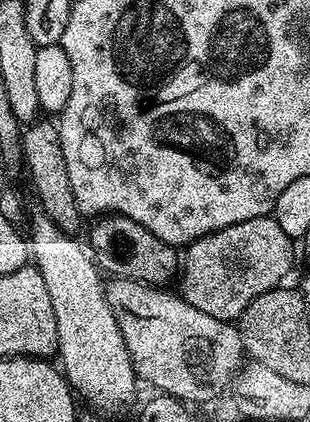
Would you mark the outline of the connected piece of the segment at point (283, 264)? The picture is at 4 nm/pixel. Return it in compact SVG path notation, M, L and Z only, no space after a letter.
M271 215L226 226L187 245L178 276L179 295L202 314L210 314L210 318L239 321L258 294L266 294L266 290L281 287L287 281L284 279L292 268L292 248L293 240Z

